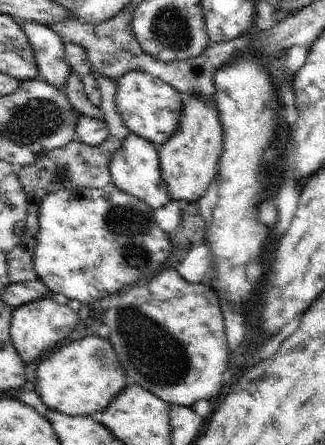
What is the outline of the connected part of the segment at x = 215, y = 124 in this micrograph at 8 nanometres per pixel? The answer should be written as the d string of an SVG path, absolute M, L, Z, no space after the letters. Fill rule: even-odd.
M198 95L185 98L180 127L159 150L162 177L168 186L172 201L179 201L190 207L206 195L210 183L218 173L222 139L224 133L214 99L206 101L206 99L198 99Z

